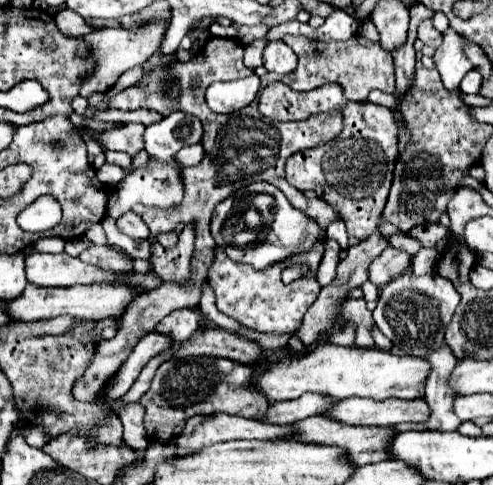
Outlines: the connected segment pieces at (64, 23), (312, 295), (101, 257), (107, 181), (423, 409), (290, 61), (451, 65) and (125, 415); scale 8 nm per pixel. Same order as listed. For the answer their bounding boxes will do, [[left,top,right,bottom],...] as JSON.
[[54,9,94,37],[208,243,324,333],[80,245,132,273],[96,163,124,185],[324,399,430,427],[262,41,298,75],[432,29,472,91],[110,401,150,451]]

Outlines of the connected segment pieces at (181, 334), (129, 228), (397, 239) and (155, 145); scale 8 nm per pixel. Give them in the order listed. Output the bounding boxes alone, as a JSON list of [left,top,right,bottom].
[[154,309,202,345],[116,211,150,239],[390,233,420,253],[144,113,202,163]]

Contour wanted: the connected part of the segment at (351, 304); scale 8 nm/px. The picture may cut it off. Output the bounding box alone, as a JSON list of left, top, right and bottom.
[338,299,374,349]

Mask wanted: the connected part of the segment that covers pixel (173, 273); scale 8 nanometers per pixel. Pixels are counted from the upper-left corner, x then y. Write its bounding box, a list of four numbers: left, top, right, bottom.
[152,223,196,285]

